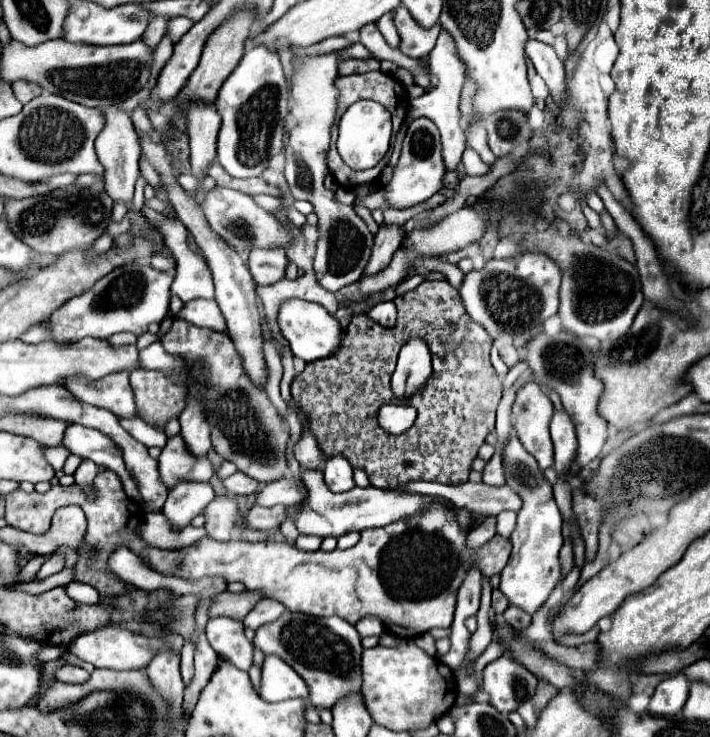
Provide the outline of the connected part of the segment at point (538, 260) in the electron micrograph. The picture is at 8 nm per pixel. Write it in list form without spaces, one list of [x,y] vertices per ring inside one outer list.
[[[524,253],[514,261],[492,259],[482,271],[472,271],[464,277],[460,287],[460,297],[468,315],[478,321],[492,339],[500,333],[522,333],[538,327],[538,321],[558,313],[558,287],[562,279],[562,269],[542,253]]]

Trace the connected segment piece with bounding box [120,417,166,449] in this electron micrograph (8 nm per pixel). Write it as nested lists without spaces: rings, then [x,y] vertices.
[[[140,417],[120,419],[120,423],[136,441],[140,441],[146,447],[160,447],[162,449],[166,445],[166,435],[162,431],[156,431],[152,425],[144,423]]]

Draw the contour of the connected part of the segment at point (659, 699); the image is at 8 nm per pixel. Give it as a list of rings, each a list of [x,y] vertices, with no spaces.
[[[682,673],[670,675],[656,687],[656,693],[652,695],[652,701],[648,705],[648,713],[660,715],[660,717],[670,717],[680,713],[688,699],[688,687],[690,683],[686,675]]]

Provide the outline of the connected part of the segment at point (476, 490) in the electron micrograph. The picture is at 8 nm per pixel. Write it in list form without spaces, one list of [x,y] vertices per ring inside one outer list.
[[[416,481],[408,483],[404,489],[406,493],[420,493],[420,495],[434,495],[450,499],[456,507],[482,513],[482,515],[498,515],[504,509],[520,511],[522,499],[518,493],[510,491],[510,487],[492,487],[484,481],[474,483],[466,481],[462,485],[442,485],[442,483],[428,483],[428,481]]]

